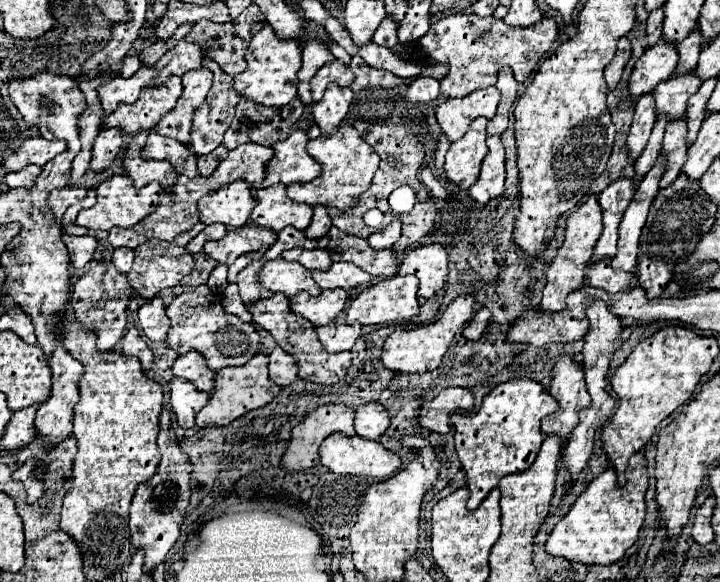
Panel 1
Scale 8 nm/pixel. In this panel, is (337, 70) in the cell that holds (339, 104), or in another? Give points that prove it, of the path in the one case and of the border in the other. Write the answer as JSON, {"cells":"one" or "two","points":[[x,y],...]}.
{"cells":"two","points":[[314,102],[320,101],[323,98],[323,95],[325,94],[325,89],[330,84],[337,84],[343,87],[349,86]]}

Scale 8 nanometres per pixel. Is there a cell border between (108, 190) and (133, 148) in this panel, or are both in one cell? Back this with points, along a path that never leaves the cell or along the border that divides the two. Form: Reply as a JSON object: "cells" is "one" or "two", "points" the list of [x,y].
{"cells":"two","points":[[126,175],[131,177],[135,187],[141,188],[145,185],[148,185],[150,182],[158,181],[160,189]]}

